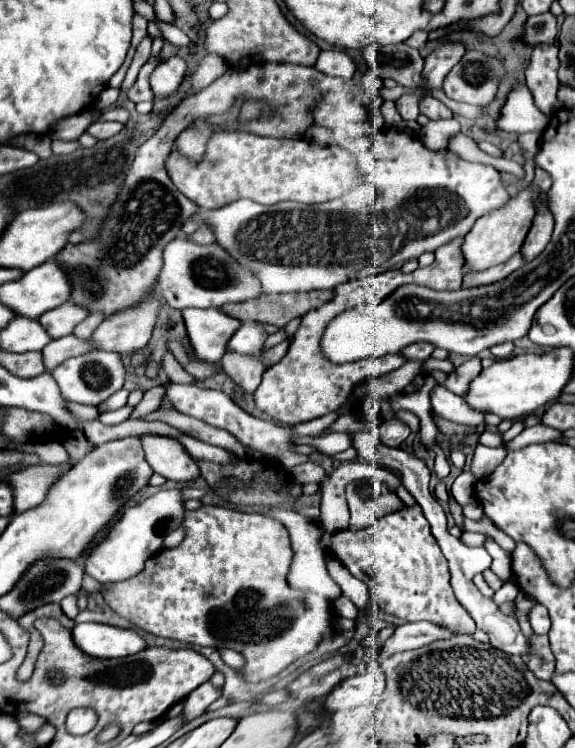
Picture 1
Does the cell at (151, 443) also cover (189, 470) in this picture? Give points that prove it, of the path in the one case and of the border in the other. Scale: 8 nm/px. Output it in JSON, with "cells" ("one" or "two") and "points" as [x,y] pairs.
{"cells":"one","points":[[171,461]]}

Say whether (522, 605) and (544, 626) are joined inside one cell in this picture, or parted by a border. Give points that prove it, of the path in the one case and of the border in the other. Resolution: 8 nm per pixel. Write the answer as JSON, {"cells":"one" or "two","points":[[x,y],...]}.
{"cells":"two","points":[[535,634],[529,622],[529,614],[530,611],[538,603]]}

